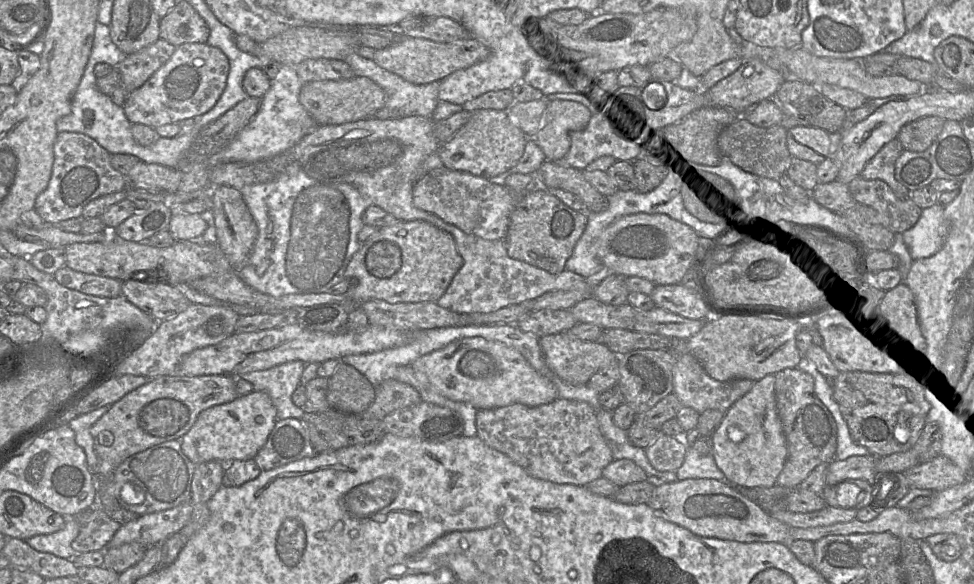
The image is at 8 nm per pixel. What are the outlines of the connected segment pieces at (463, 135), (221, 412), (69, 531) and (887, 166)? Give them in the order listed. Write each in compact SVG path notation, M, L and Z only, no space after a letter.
M483 109L472 113L463 125L448 141L438 149L442 166L451 170L468 172L472 175L489 179L510 171L522 157L529 137L526 136L509 117L507 110Z
M254 390L231 402L203 410L191 429L177 441L182 452L195 465L212 460L228 464L234 460L254 459L265 445L276 421L276 409L270 396L264 391Z
M63 515L65 518L64 527L51 534L33 536L25 540L32 548L52 553L55 556L74 559L77 552L72 547L72 542L79 534L79 524L74 515Z
M891 140L866 164L860 176L866 180L884 181L897 198L906 200L910 198L910 191L895 177L895 163L902 151L900 140Z

